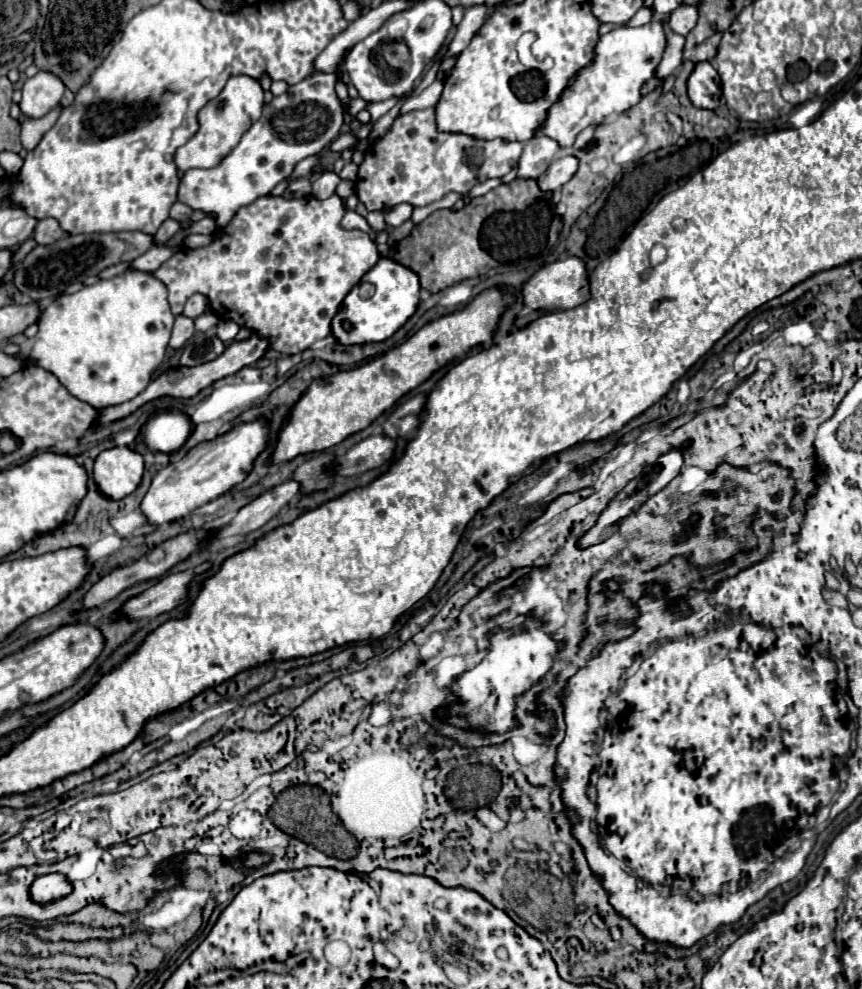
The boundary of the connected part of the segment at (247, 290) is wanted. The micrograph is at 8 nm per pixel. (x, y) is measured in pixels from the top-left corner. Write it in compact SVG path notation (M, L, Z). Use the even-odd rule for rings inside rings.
M338 194L318 200L314 196L284 200L264 196L248 208L240 208L226 228L216 230L218 240L206 248L182 248L166 260L154 276L168 288L168 302L172 314L182 314L184 302L200 292L210 300L212 312L222 320L234 320L238 326L256 330L260 336L272 340L272 348L282 354L298 354L310 348L316 340L332 332L332 318L338 314L348 292L362 280L362 276L380 260L374 240L360 230L344 230L342 216L346 208Z

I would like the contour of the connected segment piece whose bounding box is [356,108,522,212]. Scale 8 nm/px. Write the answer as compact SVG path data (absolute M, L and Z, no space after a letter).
M434 108L400 114L390 130L366 150L356 180L356 196L368 210L386 212L388 208L408 202L426 206L444 198L448 192L466 194L478 182L508 174L522 154L520 142L476 140L472 136L438 132Z

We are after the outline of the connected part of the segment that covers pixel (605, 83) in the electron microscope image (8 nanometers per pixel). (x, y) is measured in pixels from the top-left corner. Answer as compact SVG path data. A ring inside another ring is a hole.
M656 20L638 28L618 26L600 36L594 46L592 62L572 76L560 100L548 110L544 124L536 130L536 136L550 136L562 148L570 148L584 128L600 126L610 114L622 114L636 106L642 100L642 86L656 74L660 56L664 54L664 44L666 34L662 24Z

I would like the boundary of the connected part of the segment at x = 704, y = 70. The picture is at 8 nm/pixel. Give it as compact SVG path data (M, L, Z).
M698 62L688 78L688 96L698 108L716 108L720 104L720 76L712 62Z

